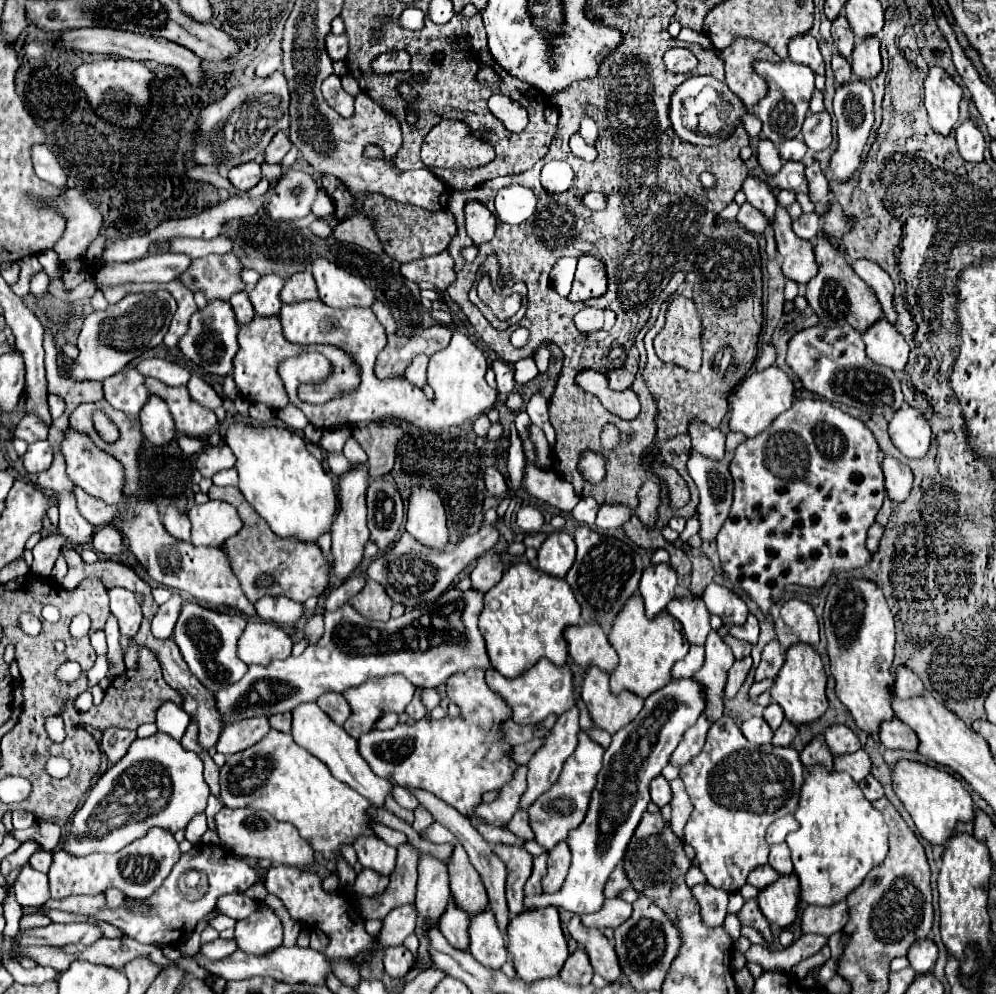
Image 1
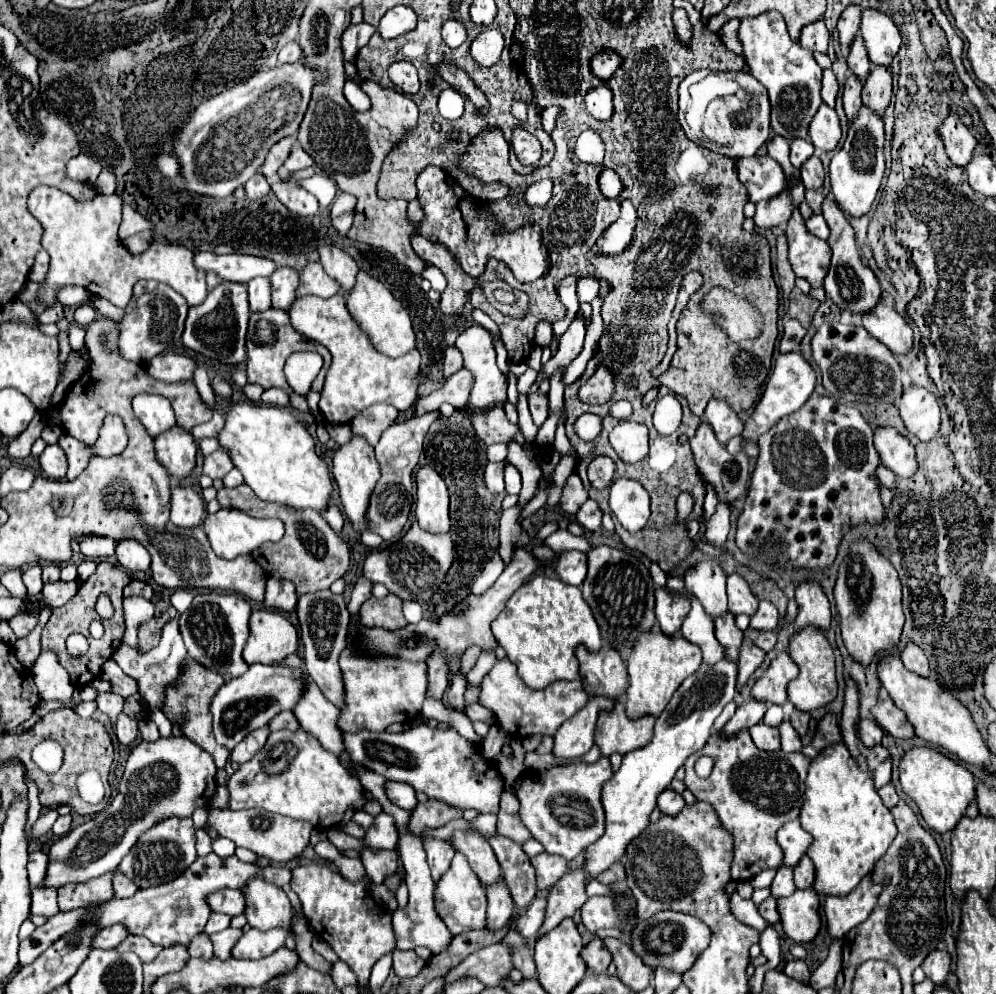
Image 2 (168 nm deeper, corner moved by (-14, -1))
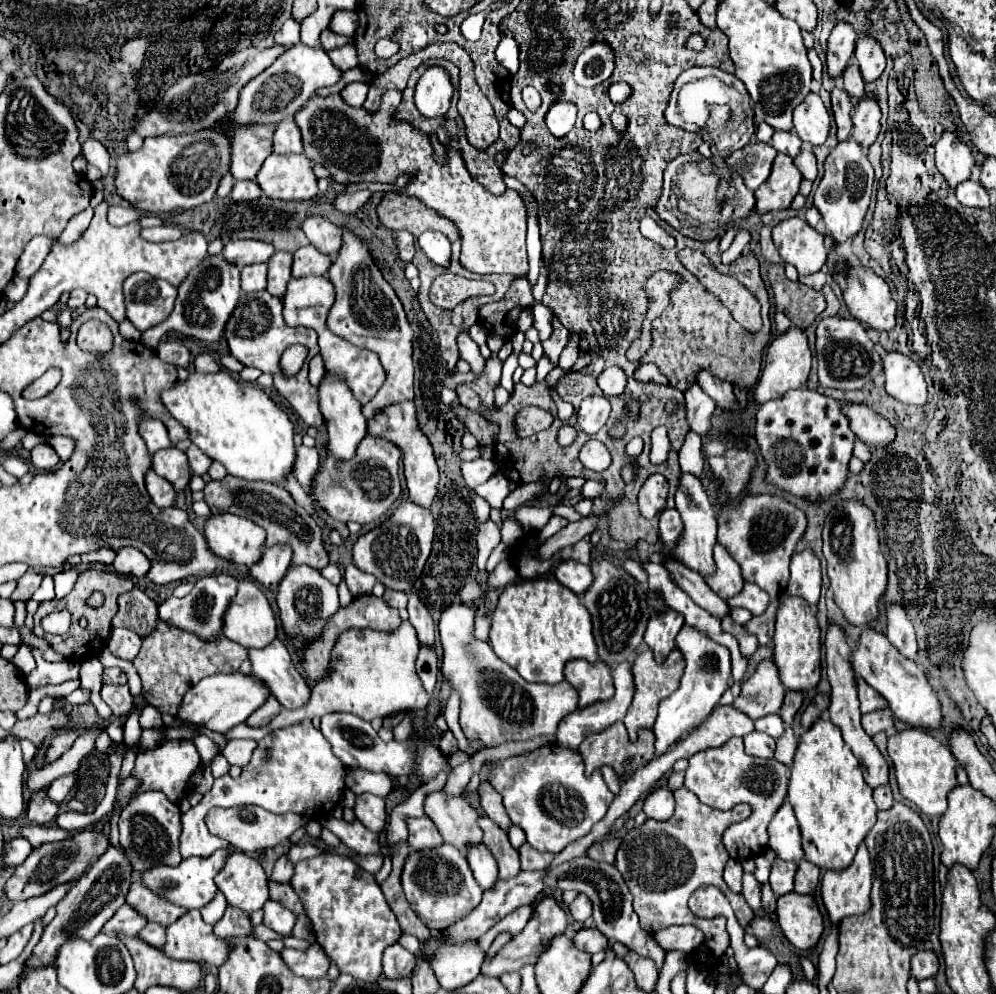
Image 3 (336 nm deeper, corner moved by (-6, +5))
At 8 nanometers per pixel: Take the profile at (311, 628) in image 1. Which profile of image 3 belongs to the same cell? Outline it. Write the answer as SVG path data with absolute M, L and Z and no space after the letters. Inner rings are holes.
M290 566L288 572L284 574L280 586L278 586L278 610L280 610L280 620L284 630L292 636L298 634L302 638L316 638L316 634L322 632L326 620L340 608L338 602L338 592L336 586L330 584L316 568L312 566Z

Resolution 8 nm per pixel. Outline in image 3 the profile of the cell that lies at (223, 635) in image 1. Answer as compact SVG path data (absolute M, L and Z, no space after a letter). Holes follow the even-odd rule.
M226 572L200 578L188 596L184 596L184 598L170 596L162 604L158 604L158 618L168 620L176 628L196 632L204 640L216 638L222 632L222 616L232 600L232 596L236 594L236 588L238 588L238 580Z

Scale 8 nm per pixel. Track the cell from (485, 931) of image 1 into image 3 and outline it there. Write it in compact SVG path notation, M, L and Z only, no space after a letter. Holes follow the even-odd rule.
M480 842L480 844L472 844L468 846L468 852L466 852L466 858L468 858L468 864L474 872L474 878L476 882L488 890L494 886L494 882L498 880L498 866L496 866L496 860L492 858L490 850Z

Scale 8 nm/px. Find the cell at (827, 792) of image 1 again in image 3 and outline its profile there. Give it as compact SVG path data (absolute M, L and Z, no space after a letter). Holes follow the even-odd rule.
M824 712L798 742L788 778L788 802L800 822L804 858L822 870L850 866L858 844L876 822L872 788L864 782L862 766L844 744L840 730Z

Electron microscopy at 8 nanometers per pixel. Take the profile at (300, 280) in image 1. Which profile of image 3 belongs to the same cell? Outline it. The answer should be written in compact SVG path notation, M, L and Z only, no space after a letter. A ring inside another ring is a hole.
M308 244L308 246L302 246L300 250L294 252L292 276L294 278L308 276L308 274L324 276L328 272L330 264L332 264L332 260L328 260L326 254L320 254L320 250L316 250L312 244Z

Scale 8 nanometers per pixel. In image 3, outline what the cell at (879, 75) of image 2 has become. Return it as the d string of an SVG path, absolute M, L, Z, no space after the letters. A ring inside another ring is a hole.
M866 96L860 100L860 104L854 106L852 138L856 138L856 142L860 142L860 146L868 150L874 144L878 132L880 132L880 108L872 96Z

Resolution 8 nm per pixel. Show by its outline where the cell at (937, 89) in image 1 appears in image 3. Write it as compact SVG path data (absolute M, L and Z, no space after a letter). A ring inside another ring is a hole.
M944 132L936 144L936 168L952 190L972 176L974 156L954 132Z

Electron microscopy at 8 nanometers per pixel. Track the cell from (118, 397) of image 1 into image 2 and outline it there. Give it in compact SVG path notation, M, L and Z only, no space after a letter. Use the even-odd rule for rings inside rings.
M136 394L132 398L132 408L150 436L156 436L176 424L170 400L160 394Z

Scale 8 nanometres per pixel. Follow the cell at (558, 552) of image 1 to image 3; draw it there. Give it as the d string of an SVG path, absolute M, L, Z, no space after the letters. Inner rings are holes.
M576 560L560 562L556 566L556 570L554 570L554 576L556 576L556 580L562 586L570 588L578 596L582 596L584 590L588 590L588 586L592 584L592 570L590 570L590 566L580 564Z

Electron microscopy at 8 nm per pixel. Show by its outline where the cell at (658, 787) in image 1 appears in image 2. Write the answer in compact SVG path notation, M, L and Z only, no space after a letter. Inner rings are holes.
M666 788L666 790L658 796L658 808L660 808L664 814L668 814L668 816L676 816L684 806L686 806L686 804L684 804L684 798L682 798L678 792L674 792L672 788Z

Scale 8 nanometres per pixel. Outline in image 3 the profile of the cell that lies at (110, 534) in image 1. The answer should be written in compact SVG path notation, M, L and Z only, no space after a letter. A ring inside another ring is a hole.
M132 546L118 550L116 552L116 560L114 560L112 566L114 566L116 574L128 576L128 578L142 578L150 570L148 558L140 550L136 550Z

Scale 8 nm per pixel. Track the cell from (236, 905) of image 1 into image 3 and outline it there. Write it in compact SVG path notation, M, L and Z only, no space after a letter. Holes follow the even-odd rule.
M224 848L224 850L216 850L208 858L186 858L174 868L154 866L152 870L144 870L144 874L140 874L140 882L144 882L144 886L148 886L148 890L152 890L156 896L160 896L160 898L164 898L164 900L168 900L168 902L172 902L176 906L182 906L186 910L202 908L218 892L218 888L214 884L214 876L224 866L226 856L228 856L228 850Z

